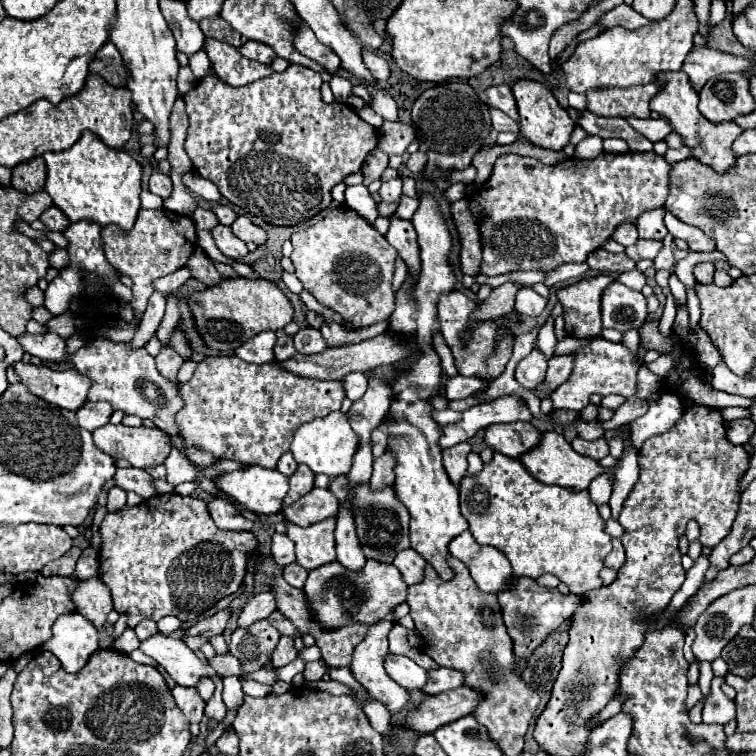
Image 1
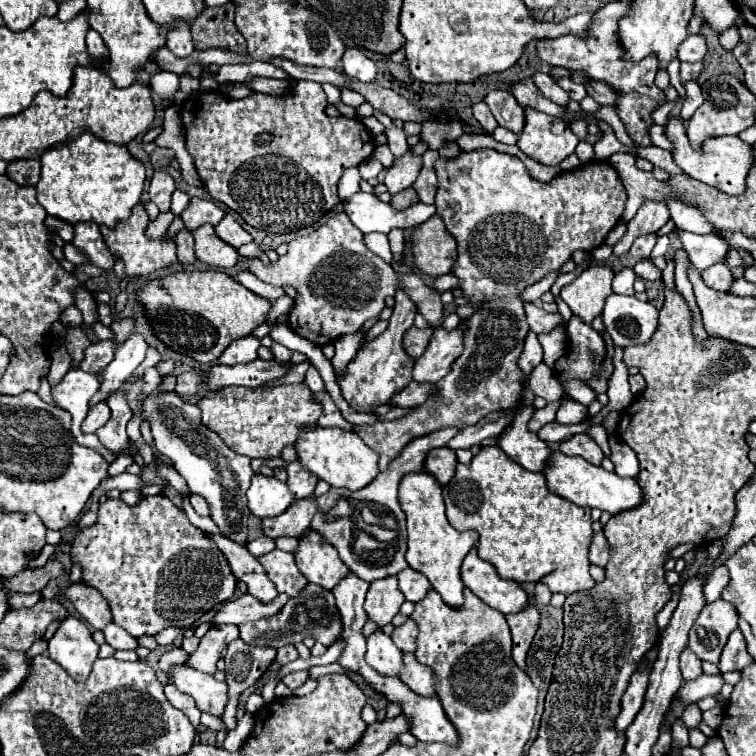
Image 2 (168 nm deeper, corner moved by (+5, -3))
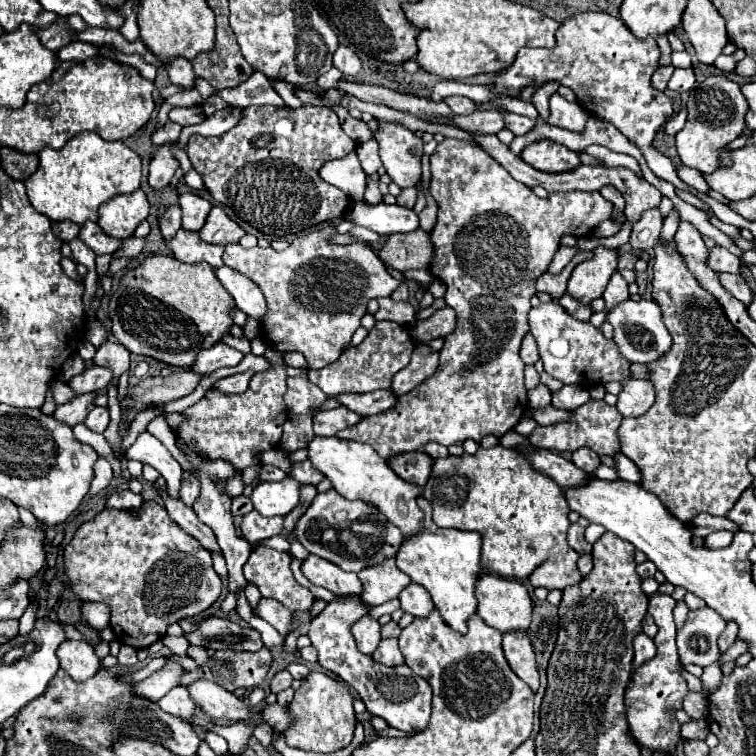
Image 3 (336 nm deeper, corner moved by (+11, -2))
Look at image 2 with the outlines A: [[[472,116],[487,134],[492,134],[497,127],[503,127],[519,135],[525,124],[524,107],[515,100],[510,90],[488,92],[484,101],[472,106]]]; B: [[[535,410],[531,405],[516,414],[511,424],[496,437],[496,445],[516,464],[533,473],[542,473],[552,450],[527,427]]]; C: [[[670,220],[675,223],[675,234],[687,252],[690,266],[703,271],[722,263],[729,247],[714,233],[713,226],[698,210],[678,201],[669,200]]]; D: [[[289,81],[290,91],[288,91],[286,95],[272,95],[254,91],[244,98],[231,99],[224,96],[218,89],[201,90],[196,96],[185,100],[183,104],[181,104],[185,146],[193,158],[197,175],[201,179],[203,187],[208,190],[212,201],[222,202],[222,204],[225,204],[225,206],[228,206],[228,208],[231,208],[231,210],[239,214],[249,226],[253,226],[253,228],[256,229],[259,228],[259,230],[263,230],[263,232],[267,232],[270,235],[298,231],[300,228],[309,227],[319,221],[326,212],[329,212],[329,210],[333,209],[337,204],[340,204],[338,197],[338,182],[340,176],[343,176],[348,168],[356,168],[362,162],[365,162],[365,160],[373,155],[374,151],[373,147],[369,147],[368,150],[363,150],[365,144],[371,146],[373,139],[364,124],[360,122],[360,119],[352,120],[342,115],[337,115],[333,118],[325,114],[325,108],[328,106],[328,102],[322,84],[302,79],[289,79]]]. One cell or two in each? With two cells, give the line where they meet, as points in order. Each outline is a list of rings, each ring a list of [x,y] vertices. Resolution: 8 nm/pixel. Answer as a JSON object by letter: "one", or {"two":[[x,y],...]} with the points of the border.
{"A":{"two":[[484,100],[491,113],[498,126]]},"B":"one","C":{"two":[[675,227],[678,226],[703,234],[713,233]]},"D":"one"}

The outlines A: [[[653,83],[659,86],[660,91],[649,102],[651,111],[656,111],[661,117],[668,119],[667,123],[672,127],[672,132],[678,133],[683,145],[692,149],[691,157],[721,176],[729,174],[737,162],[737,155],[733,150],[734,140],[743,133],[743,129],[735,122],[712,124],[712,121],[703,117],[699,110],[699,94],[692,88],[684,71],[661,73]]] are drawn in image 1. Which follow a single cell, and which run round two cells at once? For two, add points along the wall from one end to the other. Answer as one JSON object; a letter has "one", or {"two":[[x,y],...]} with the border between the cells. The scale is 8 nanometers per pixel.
{"A":"one"}

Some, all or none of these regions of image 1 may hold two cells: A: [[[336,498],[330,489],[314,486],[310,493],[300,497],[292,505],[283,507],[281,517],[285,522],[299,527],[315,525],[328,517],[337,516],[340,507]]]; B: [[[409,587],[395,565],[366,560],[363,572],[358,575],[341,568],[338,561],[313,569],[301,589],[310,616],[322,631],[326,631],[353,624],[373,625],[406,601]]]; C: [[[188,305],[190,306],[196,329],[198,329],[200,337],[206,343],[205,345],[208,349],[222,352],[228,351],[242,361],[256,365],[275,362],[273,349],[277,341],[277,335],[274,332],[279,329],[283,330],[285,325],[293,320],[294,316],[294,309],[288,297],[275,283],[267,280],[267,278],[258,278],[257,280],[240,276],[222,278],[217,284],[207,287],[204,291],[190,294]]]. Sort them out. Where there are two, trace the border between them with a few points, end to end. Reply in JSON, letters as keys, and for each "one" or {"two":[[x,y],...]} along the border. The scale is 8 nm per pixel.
{"A":"one","B":"one","C":{"two":[[274,331],[261,330],[242,342],[233,352]]}}

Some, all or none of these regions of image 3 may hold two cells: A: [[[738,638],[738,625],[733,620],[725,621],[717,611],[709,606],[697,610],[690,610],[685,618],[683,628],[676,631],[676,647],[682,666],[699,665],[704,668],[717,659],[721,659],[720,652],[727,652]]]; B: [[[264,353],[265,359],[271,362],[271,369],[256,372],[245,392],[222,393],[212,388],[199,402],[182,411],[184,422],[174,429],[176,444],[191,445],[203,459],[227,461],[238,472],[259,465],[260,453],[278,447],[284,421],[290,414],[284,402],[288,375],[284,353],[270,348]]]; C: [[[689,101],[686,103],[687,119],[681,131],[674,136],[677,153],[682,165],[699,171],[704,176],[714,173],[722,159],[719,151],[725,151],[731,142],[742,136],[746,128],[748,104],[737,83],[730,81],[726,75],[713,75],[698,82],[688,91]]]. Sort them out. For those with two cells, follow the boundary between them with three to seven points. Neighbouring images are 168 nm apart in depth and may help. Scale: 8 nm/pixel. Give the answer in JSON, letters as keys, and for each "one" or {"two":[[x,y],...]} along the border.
{"A":{"two":[[726,621],[724,629],[716,638],[720,651]]},"B":"one","C":"one"}

